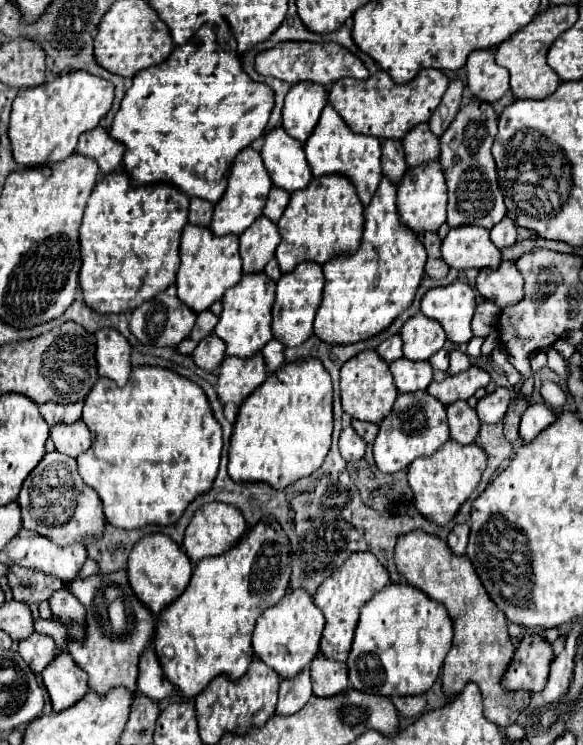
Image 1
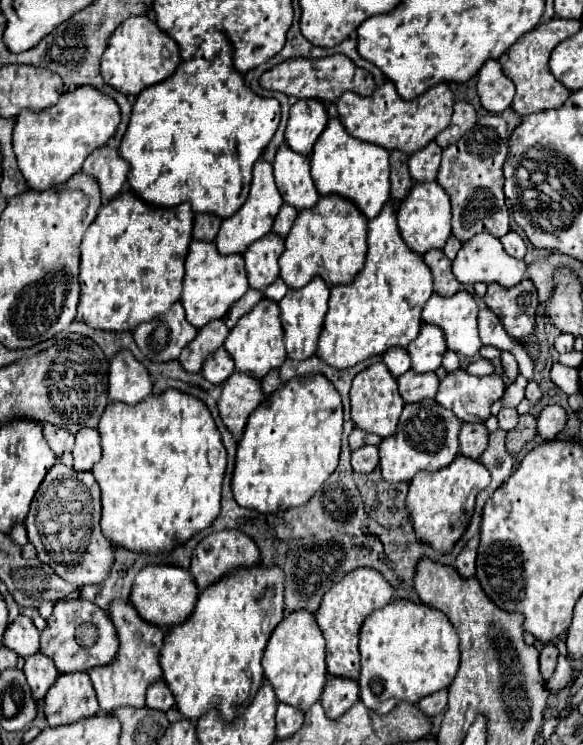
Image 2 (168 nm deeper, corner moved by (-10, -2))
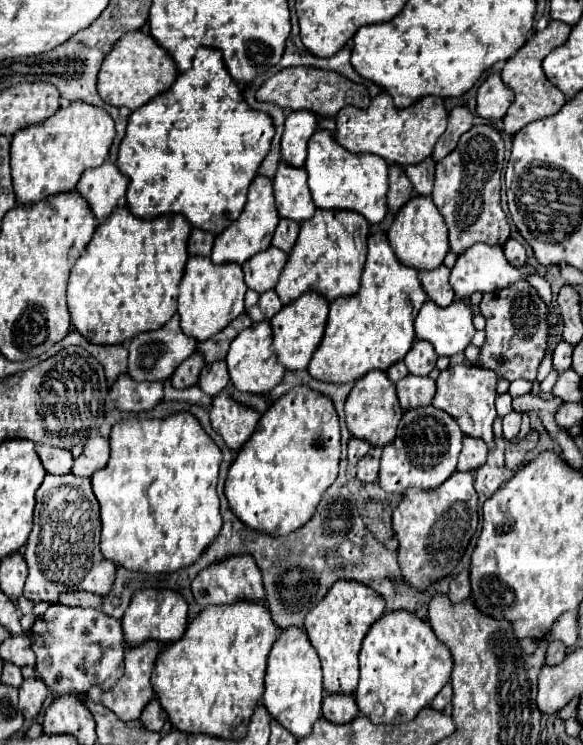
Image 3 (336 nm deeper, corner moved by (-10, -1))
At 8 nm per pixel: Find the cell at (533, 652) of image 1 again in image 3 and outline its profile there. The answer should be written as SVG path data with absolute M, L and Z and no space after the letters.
M552 641L552 643L548 645L546 663L548 663L548 665L558 665L564 657L566 657L566 645L564 645L562 641Z

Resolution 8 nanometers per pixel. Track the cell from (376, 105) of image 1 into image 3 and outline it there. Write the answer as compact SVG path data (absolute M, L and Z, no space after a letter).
M380 93L378 97L372 99L368 109L344 107L336 117L336 133L334 133L334 137L350 153L370 153L370 155L382 157L386 163L396 163L396 165L406 167L406 165L420 163L422 159L432 155L438 137L446 131L446 117L448 115L446 115L446 109L444 109L444 101L440 97L424 97L424 99L416 101L414 105L410 105L406 109L396 109L394 103L392 103L392 97L388 93Z

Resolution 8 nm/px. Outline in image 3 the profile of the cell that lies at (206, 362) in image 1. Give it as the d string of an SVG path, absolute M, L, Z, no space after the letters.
M216 361L216 363L210 363L202 369L200 373L200 381L198 381L198 387L210 395L210 397L216 397L218 393L222 393L226 389L226 385L230 383L230 375L226 371L226 361Z

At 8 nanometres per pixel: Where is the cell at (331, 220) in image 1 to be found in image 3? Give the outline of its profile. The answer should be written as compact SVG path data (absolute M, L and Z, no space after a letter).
M318 209L312 219L300 223L300 235L294 251L288 255L288 263L280 275L274 291L284 305L296 301L300 295L316 291L328 303L338 297L350 297L358 291L360 275L366 259L366 241L370 225L354 211L322 211Z

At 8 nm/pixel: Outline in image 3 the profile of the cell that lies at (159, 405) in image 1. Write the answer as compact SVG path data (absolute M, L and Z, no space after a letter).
M190 413L166 419L130 419L112 427L110 461L92 477L100 503L100 551L114 565L140 573L174 573L190 567L222 529L220 501L216 495L222 453Z

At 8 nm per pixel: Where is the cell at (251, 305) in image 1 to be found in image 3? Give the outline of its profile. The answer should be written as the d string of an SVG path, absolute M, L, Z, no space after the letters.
M268 321L254 323L252 327L244 329L232 343L226 355L230 381L238 391L248 391L254 395L268 395L284 375L284 367L278 363L276 355L272 353L272 327Z

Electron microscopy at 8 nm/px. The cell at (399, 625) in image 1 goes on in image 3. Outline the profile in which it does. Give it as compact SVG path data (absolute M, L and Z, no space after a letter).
M410 611L384 613L364 637L358 659L360 659L360 681L358 681L354 699L356 699L360 713L366 715L376 725L412 721L418 715L418 711L422 711L424 707L432 703L438 691L450 681L450 673L452 673L450 651L436 639L432 627Z

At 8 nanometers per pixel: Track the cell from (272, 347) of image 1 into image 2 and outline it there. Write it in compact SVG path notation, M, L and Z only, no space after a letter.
M274 370L274 372L270 372L270 376L264 376L264 378L262 378L264 394L272 394L274 390L280 388L280 384L282 384L282 380L280 380L280 372L278 372L278 370Z

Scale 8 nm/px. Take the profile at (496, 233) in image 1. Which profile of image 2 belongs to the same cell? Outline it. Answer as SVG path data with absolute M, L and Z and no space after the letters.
M510 230L506 236L500 238L500 242L502 242L504 250L506 250L510 256L514 256L514 258L518 258L518 260L524 258L524 254L526 254L526 244L524 244L524 240L522 240L520 234L516 234L516 232Z

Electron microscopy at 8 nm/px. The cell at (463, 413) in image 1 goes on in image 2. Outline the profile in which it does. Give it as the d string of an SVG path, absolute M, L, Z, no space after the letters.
M462 424L460 430L460 454L468 458L480 458L488 446L488 430L484 424Z

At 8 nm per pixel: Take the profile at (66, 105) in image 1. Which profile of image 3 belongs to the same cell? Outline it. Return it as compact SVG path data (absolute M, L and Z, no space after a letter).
M74 101L68 107L60 107L56 111L56 115L50 117L48 121L44 121L40 125L30 125L30 127L14 133L10 155L12 155L12 185L14 185L16 201L22 205L32 205L50 195L74 191L78 179L82 177L82 173L86 169L100 167L106 161L114 135L116 135L116 131L114 131L112 117L106 111L102 111L100 107L94 107L94 105L88 105L82 101Z

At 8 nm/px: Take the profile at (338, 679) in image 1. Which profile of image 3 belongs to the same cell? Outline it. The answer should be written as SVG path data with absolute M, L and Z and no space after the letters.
M326 695L322 703L322 717L330 723L350 723L360 715L352 695Z

